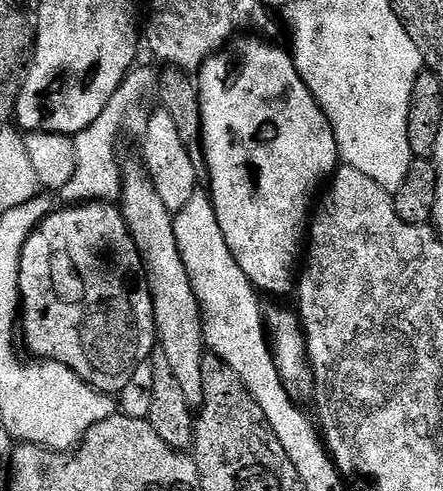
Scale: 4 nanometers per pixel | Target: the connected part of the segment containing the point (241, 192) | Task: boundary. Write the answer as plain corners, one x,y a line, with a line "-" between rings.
234,37
224,48
210,54
196,71
197,112
201,115
201,145
209,178
207,193
213,202
223,240
227,240
231,256
235,256
254,290
262,295
285,294
295,286
295,271
315,195
337,169
339,155
333,129
307,84
303,84
292,53
257,38
260,37

